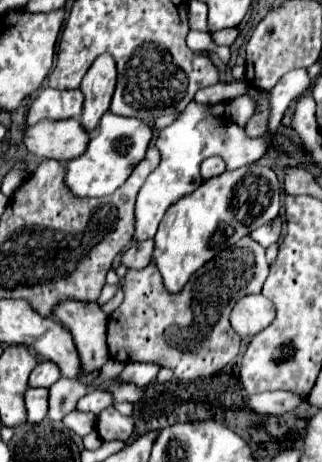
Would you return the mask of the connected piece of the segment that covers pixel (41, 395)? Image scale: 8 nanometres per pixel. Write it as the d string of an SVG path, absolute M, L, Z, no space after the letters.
M28 388L24 394L28 420L30 422L42 422L48 414L48 390L44 388Z

